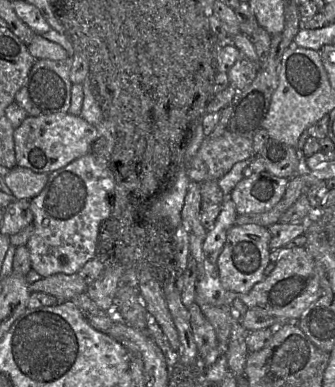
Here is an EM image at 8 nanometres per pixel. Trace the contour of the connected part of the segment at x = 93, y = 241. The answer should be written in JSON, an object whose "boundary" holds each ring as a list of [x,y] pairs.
{"boundary":[[[94,153],[76,159],[48,175],[44,189],[30,200],[34,231],[26,244],[30,254],[31,267],[42,278],[54,274],[76,274],[86,262],[96,258],[99,229],[112,211],[112,198],[114,198],[114,175],[109,159]]]}

